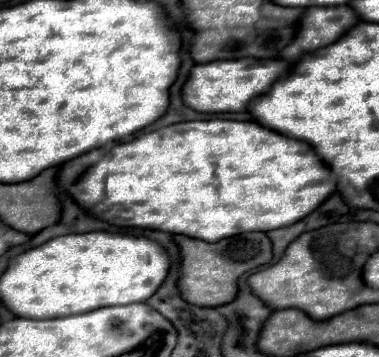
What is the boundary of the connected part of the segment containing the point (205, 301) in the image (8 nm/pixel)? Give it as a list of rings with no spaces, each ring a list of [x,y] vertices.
[[[246,232],[240,236],[224,238],[220,242],[204,242],[188,236],[174,236],[174,242],[180,248],[180,276],[178,288],[180,296],[188,300],[188,304],[196,304],[202,308],[214,308],[220,304],[228,304],[236,298],[236,280],[258,266],[264,266],[272,260],[272,242],[264,232]]]

